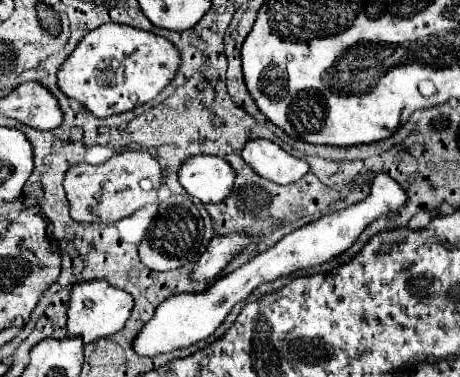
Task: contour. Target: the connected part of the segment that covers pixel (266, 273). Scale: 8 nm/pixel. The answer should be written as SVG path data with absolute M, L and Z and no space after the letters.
M377 174L371 184L371 194L359 202L353 204L341 212L333 212L329 216L321 216L319 220L287 234L281 238L273 248L257 254L249 264L241 266L229 276L223 276L213 282L213 286L201 294L173 294L165 302L159 304L153 318L143 326L141 334L133 342L133 348L141 356L157 356L163 352L171 352L177 348L187 348L191 344L197 344L199 340L205 340L215 332L215 328L225 320L233 304L245 300L259 284L273 282L281 276L287 276L301 268L321 266L329 262L333 256L339 256L345 252L353 242L359 238L359 234L365 230L367 224L375 222L381 216L387 216L391 212L397 212L405 204L407 196L397 182L387 174Z

